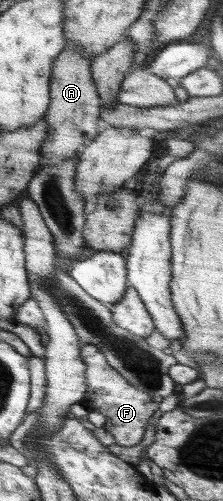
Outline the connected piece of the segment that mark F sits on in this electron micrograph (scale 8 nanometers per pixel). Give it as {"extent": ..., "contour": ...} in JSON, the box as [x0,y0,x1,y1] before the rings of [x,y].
{"extent":[80,345,159,447],"contour":[[[94,345],[81,347],[81,359],[86,365],[85,378],[87,391],[80,401],[88,411],[97,411],[106,417],[103,428],[112,434],[116,444],[124,447],[134,447],[142,441],[148,420],[159,409],[159,404],[152,400],[150,395],[133,387],[124,376],[115,371],[106,360],[106,357]]]}

